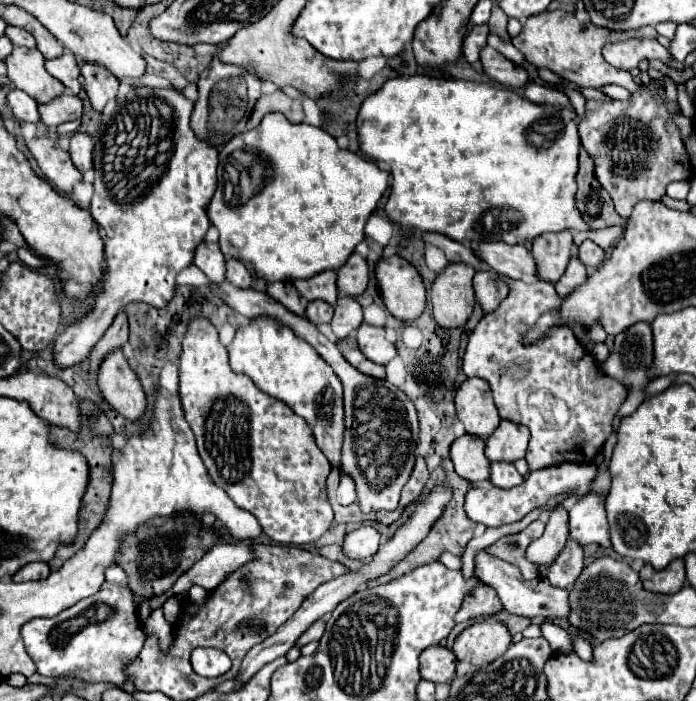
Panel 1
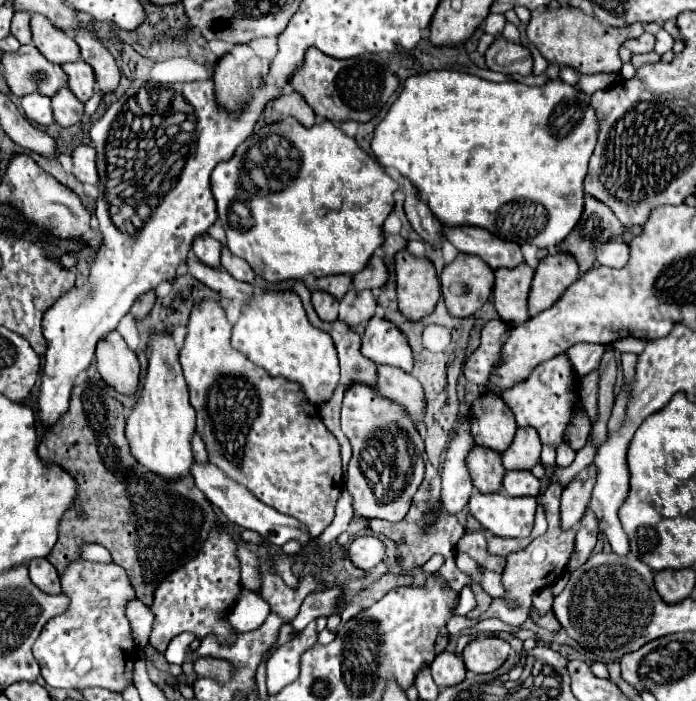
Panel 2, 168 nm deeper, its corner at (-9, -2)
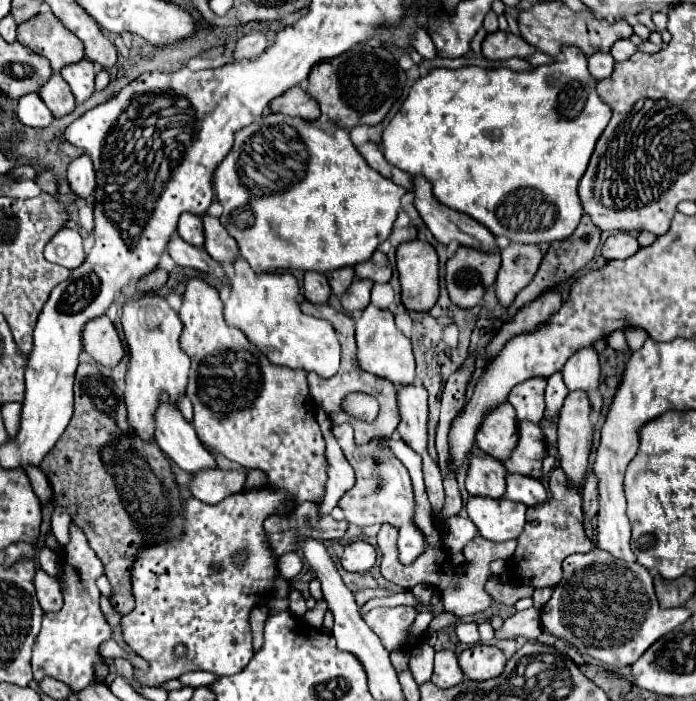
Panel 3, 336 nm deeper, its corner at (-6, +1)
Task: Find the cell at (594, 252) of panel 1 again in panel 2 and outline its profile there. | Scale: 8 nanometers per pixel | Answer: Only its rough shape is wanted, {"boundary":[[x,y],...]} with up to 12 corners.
{"boundary":[[608,241],[596,247],[596,261],[606,267],[628,263],[628,245]]}

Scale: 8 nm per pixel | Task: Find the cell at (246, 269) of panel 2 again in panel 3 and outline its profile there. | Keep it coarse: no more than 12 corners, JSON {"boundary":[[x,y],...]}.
{"boundary":[[203,214],[205,250],[217,262],[239,256],[219,218]]}

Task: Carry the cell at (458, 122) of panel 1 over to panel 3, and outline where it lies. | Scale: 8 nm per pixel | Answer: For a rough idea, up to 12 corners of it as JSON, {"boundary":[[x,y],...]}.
{"boundary":[[587,56],[431,70],[393,166],[495,236],[565,240],[611,118]]}

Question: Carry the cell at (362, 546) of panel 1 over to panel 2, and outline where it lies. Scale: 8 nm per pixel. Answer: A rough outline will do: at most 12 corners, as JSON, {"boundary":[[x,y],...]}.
{"boundary":[[362,535],[348,547],[350,561],[370,571],[384,561],[384,543]]}

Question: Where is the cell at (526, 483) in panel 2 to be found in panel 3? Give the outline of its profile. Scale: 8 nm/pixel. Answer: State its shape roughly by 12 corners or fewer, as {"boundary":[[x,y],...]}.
{"boundary":[[507,474],[505,498],[537,506],[547,490],[531,476]]}

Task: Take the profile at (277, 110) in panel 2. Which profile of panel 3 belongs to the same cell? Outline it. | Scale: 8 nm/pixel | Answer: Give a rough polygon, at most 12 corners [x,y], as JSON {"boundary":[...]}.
{"boundary":[[293,86],[269,104],[271,112],[317,120],[317,100]]}

